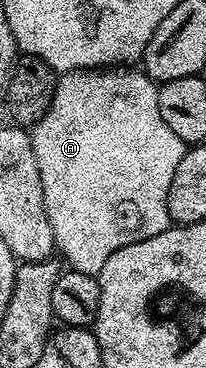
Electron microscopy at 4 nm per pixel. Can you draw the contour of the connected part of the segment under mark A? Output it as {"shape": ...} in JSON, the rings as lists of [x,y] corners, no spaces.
{"shape":[[[134,68],[64,72],[55,82],[55,94],[45,115],[29,133],[40,172],[44,207],[55,237],[54,248],[63,252],[70,268],[82,273],[98,275],[113,251],[163,233],[172,224],[167,214],[167,196],[185,146],[161,119],[156,82],[146,73],[134,73],[131,69]]]}

